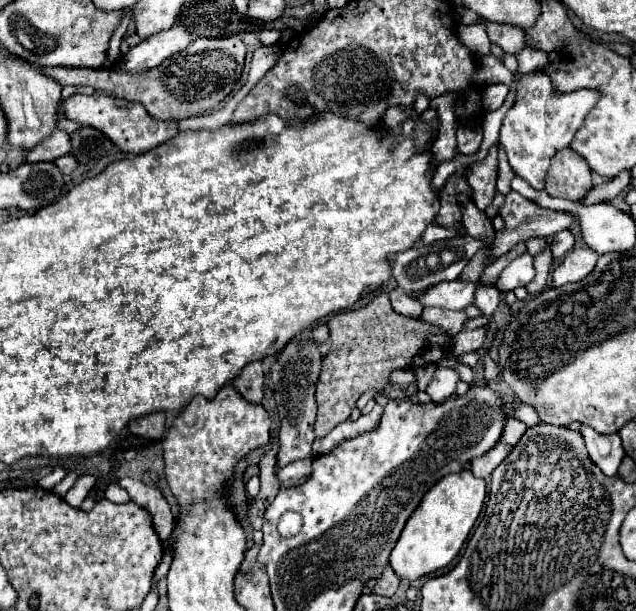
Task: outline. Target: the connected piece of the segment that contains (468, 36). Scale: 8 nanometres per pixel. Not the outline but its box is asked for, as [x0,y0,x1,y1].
[459,23,489,57]

